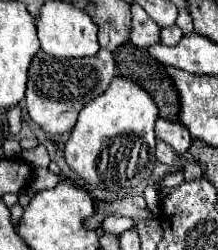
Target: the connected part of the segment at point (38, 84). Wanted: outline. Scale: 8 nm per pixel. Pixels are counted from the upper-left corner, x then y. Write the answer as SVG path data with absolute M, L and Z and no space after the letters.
M107 48L99 50L97 56L85 58L85 62L69 62L67 58L55 58L39 50L29 66L29 82L25 92L25 108L31 120L41 126L47 134L65 134L71 132L77 114L85 104L101 96L111 80L115 78L115 62Z

